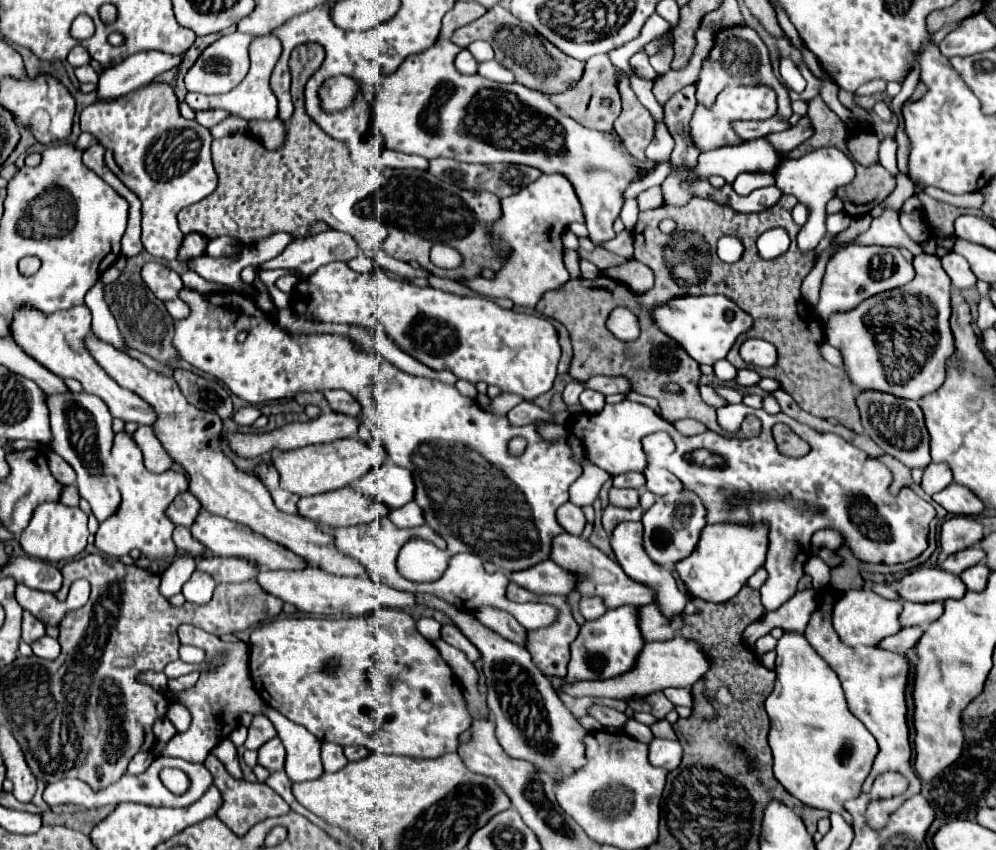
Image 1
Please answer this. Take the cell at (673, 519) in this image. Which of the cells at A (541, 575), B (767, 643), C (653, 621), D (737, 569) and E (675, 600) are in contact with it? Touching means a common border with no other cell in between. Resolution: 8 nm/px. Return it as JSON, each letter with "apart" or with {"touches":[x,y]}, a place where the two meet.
{"A":"apart","B":"apart","C":"apart","D":{"touches":[693,548]},"E":{"touches":[645,550]}}

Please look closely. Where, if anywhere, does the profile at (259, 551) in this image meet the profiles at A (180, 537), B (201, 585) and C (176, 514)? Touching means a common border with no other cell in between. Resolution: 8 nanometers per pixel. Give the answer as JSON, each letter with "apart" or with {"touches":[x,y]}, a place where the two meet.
{"A":{"touches":[197,540]},"B":"apart","C":{"touches":[195,517]}}

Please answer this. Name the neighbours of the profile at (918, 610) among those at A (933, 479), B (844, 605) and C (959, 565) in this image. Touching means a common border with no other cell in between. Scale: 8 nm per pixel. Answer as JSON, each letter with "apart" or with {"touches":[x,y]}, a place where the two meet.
{"A":"apart","B":{"touches":[898,616]},"C":"apart"}

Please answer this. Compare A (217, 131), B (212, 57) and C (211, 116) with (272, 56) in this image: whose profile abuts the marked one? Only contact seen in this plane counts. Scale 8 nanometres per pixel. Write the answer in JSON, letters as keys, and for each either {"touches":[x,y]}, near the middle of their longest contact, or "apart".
{"A":{"touches":[239,117]},"B":{"touches":[236,85]},"C":{"touches":[214,108]}}

